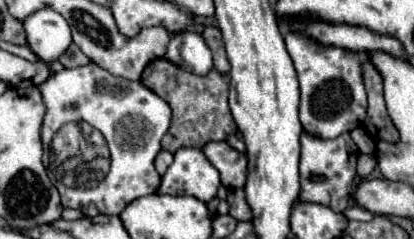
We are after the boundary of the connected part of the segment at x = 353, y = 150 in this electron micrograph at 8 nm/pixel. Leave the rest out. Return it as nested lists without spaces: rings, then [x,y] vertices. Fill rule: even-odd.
[[[309,132],[301,134],[301,202],[319,202],[331,206],[335,212],[343,212],[351,204],[351,188],[357,174],[357,156],[359,148],[349,136],[343,132],[333,140],[321,140]],[[321,178],[321,180],[315,180]]]

